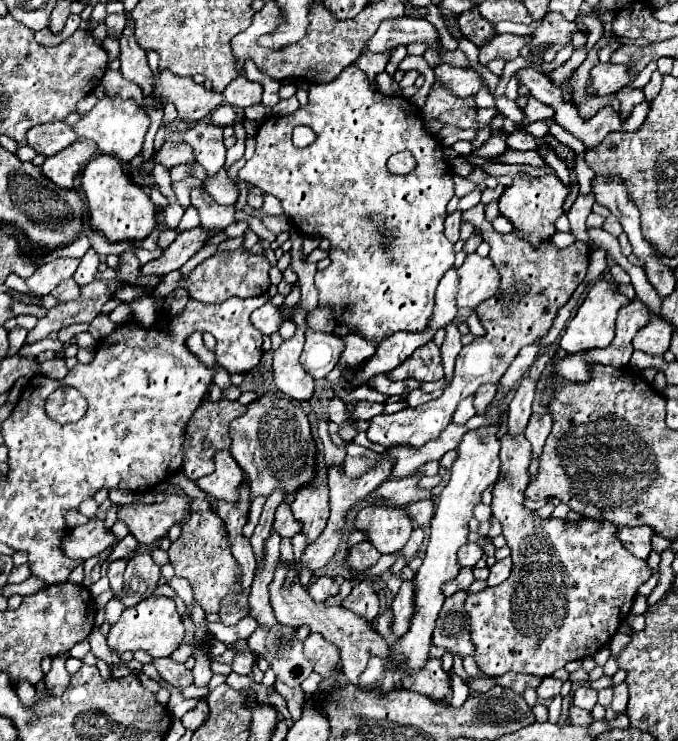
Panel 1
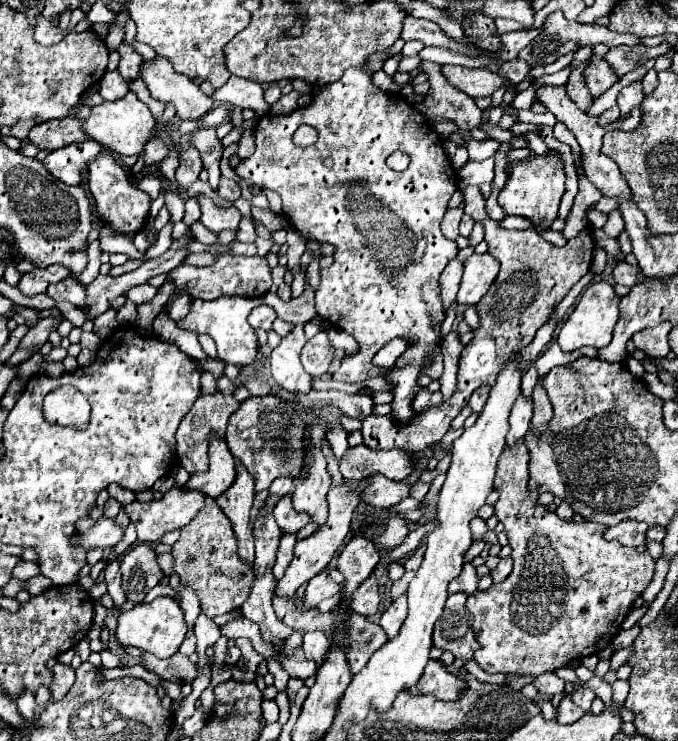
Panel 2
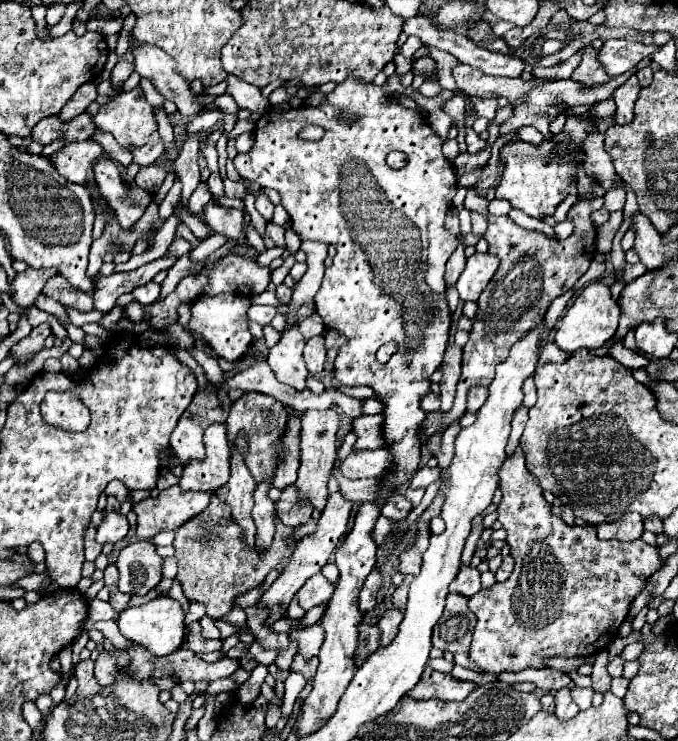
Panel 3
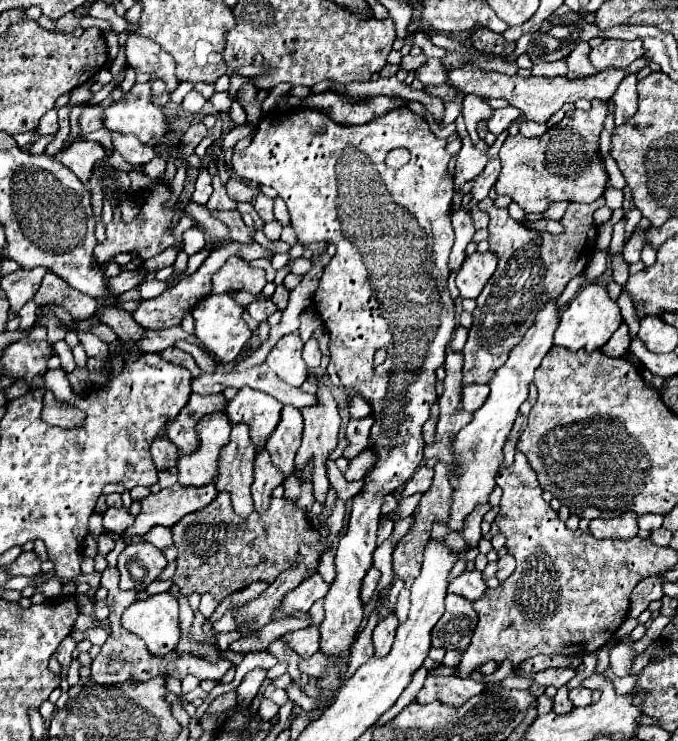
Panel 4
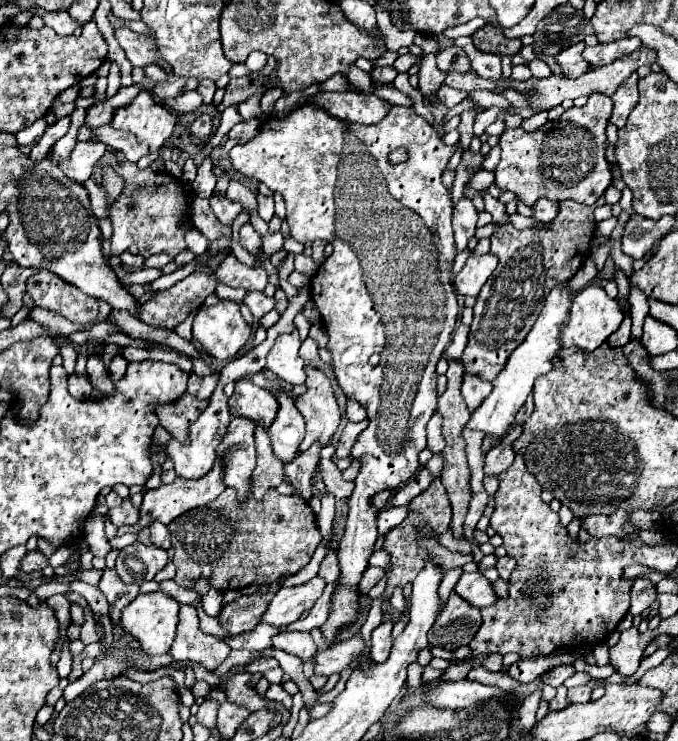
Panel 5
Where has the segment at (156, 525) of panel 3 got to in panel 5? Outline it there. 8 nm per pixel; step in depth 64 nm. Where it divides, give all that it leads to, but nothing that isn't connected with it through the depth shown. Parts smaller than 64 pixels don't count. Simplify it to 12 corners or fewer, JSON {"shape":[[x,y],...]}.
{"shape":[[224,462],[200,480],[146,490],[140,522],[117,529],[138,533],[154,520],[170,524],[206,506],[224,488]]}

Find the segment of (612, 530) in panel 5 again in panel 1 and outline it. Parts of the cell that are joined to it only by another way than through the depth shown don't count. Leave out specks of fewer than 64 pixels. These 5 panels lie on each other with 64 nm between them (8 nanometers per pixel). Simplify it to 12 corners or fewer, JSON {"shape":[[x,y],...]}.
{"shape":[[624,526],[616,536],[634,556],[648,558],[654,530]]}

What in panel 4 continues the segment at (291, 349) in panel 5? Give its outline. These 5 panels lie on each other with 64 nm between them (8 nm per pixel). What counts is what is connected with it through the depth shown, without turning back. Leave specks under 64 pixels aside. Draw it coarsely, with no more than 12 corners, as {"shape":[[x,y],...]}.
{"shape":[[286,334],[266,364],[290,386],[302,386],[308,368],[300,334]]}

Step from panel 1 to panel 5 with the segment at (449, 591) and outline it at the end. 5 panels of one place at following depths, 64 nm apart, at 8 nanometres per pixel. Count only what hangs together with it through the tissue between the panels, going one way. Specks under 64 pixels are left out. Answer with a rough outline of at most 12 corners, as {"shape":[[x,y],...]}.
{"shape":[[462,574],[454,592],[474,608],[496,604],[492,584],[480,574]]}

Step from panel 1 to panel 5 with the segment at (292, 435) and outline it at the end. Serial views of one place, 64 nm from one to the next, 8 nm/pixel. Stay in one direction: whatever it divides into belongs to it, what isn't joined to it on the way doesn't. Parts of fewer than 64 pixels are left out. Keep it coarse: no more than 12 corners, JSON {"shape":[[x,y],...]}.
{"shape":[[248,378],[230,396],[234,416],[272,424],[276,398]]}

